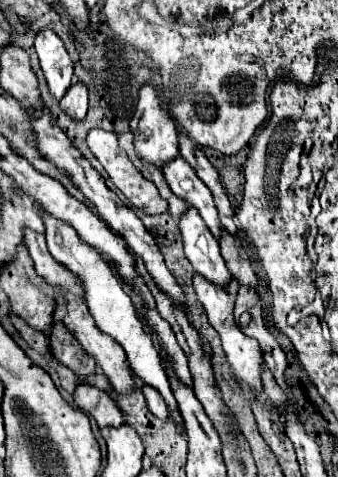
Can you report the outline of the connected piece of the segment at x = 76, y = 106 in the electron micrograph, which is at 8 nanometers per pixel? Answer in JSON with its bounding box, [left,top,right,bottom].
[60,83,88,121]

